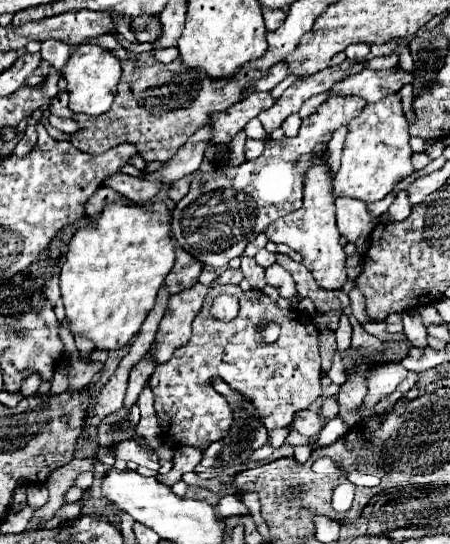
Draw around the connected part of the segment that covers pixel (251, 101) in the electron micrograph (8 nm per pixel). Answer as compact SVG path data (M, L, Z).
M252 91L246 99L230 107L228 111L216 113L212 117L212 127L214 127L214 143L230 143L232 137L244 129L244 125L254 119L260 111L268 109L274 105L272 93L270 91Z

